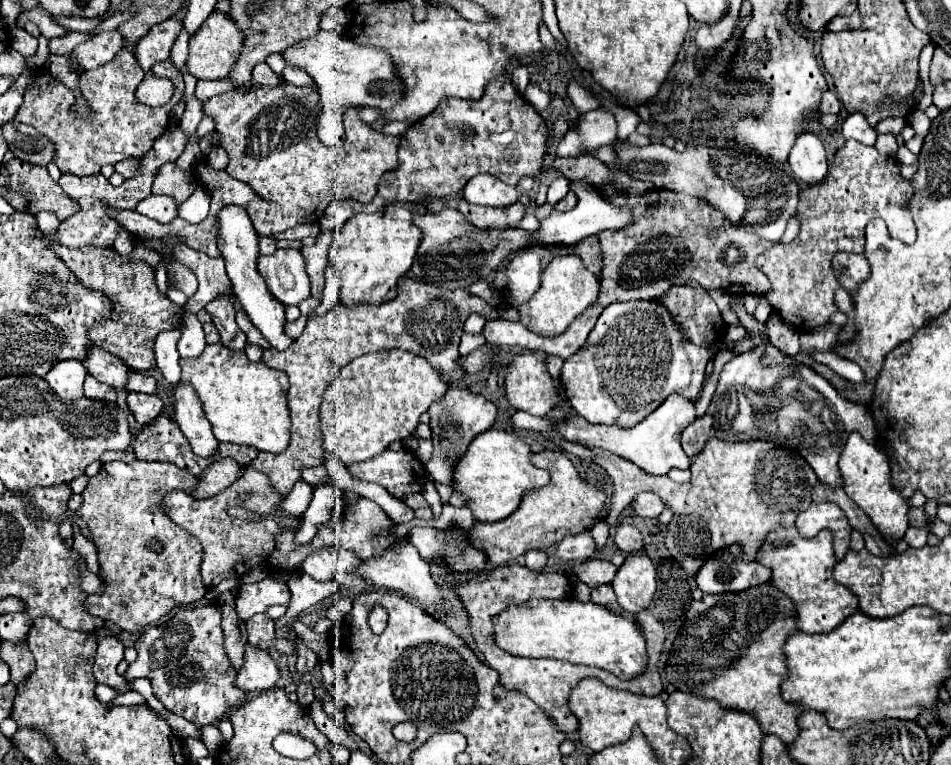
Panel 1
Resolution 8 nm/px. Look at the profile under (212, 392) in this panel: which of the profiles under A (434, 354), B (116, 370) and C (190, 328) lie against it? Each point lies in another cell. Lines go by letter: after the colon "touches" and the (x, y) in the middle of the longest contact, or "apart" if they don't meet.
A: touches (286, 407)
B: apart
C: touches (197, 356)

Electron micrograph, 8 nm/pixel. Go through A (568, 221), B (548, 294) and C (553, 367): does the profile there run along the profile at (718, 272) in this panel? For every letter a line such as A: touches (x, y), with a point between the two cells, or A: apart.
A: touches (620, 227)
B: touches (569, 324)
C: touches (556, 355)

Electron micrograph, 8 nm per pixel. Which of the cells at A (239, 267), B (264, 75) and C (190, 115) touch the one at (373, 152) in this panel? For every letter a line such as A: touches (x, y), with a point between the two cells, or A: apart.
A: touches (251, 222)
B: touches (268, 86)
C: touches (202, 108)

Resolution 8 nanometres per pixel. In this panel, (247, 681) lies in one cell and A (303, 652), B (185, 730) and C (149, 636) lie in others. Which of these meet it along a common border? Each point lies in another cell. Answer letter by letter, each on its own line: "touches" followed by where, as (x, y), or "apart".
A: apart
B: apart
C: touches (238, 687)

